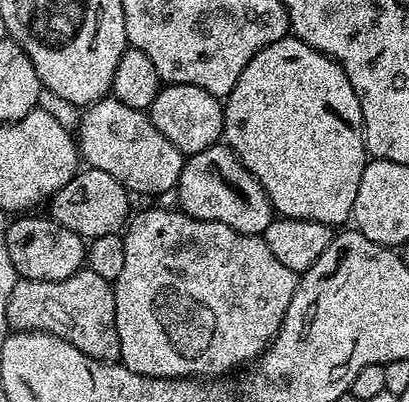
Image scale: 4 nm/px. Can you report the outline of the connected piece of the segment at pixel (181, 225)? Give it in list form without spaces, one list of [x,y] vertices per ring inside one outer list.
[[[147,208],[144,212],[136,211],[130,217],[125,228],[123,241],[125,242],[125,266],[121,274],[113,281],[115,290],[115,317],[117,318],[117,338],[119,339],[119,360],[129,370],[142,376],[156,376],[169,378],[170,376],[193,376],[196,378],[219,378],[223,372],[231,372],[234,368],[242,369],[259,359],[259,355],[274,340],[283,324],[285,310],[289,310],[289,302],[293,302],[293,294],[299,285],[299,276],[289,266],[285,266],[271,253],[269,246],[262,236],[241,234],[225,222],[212,220],[198,220],[187,215],[182,210],[170,212],[167,208]]]

